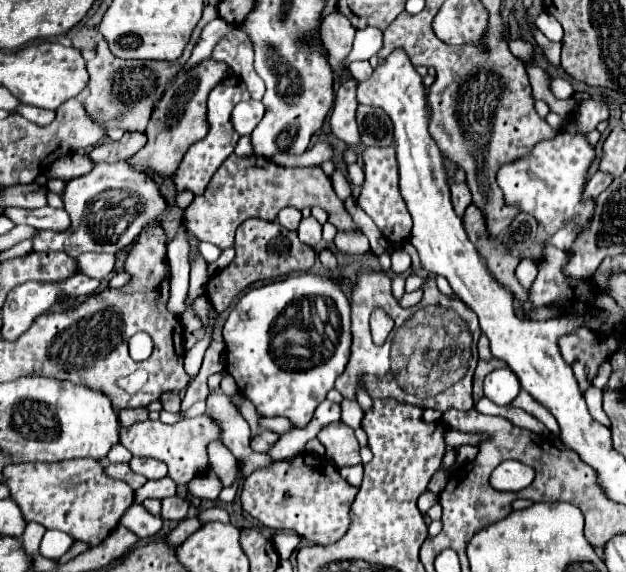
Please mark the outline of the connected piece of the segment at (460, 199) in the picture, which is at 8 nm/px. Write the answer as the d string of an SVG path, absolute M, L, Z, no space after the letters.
M462 182L462 184L450 184L450 192L452 192L452 206L454 206L454 212L458 216L464 214L466 206L472 202L472 194L468 190L468 186Z

